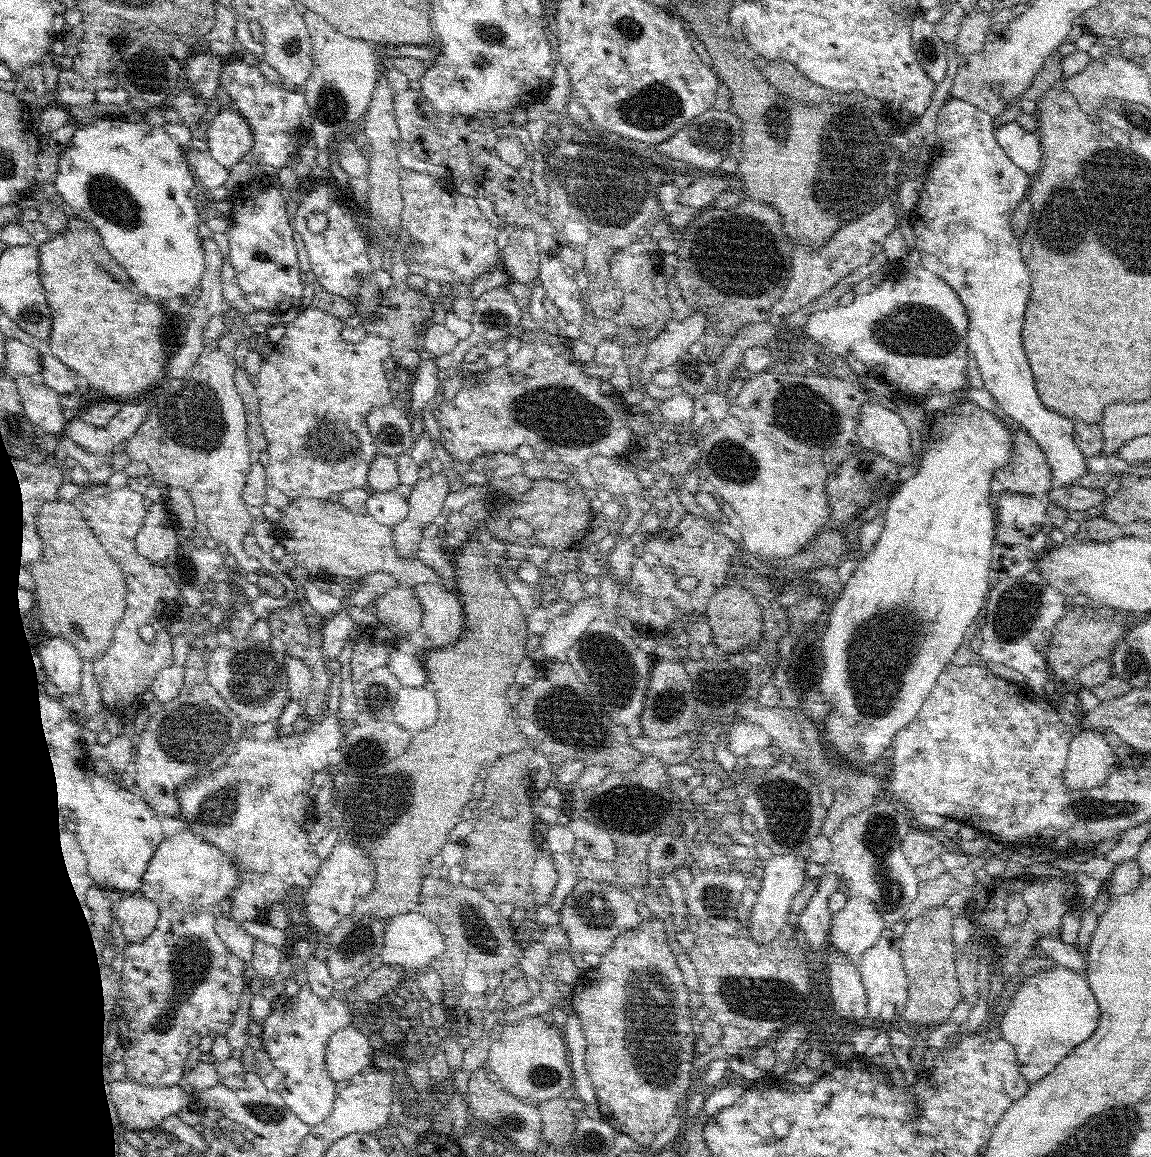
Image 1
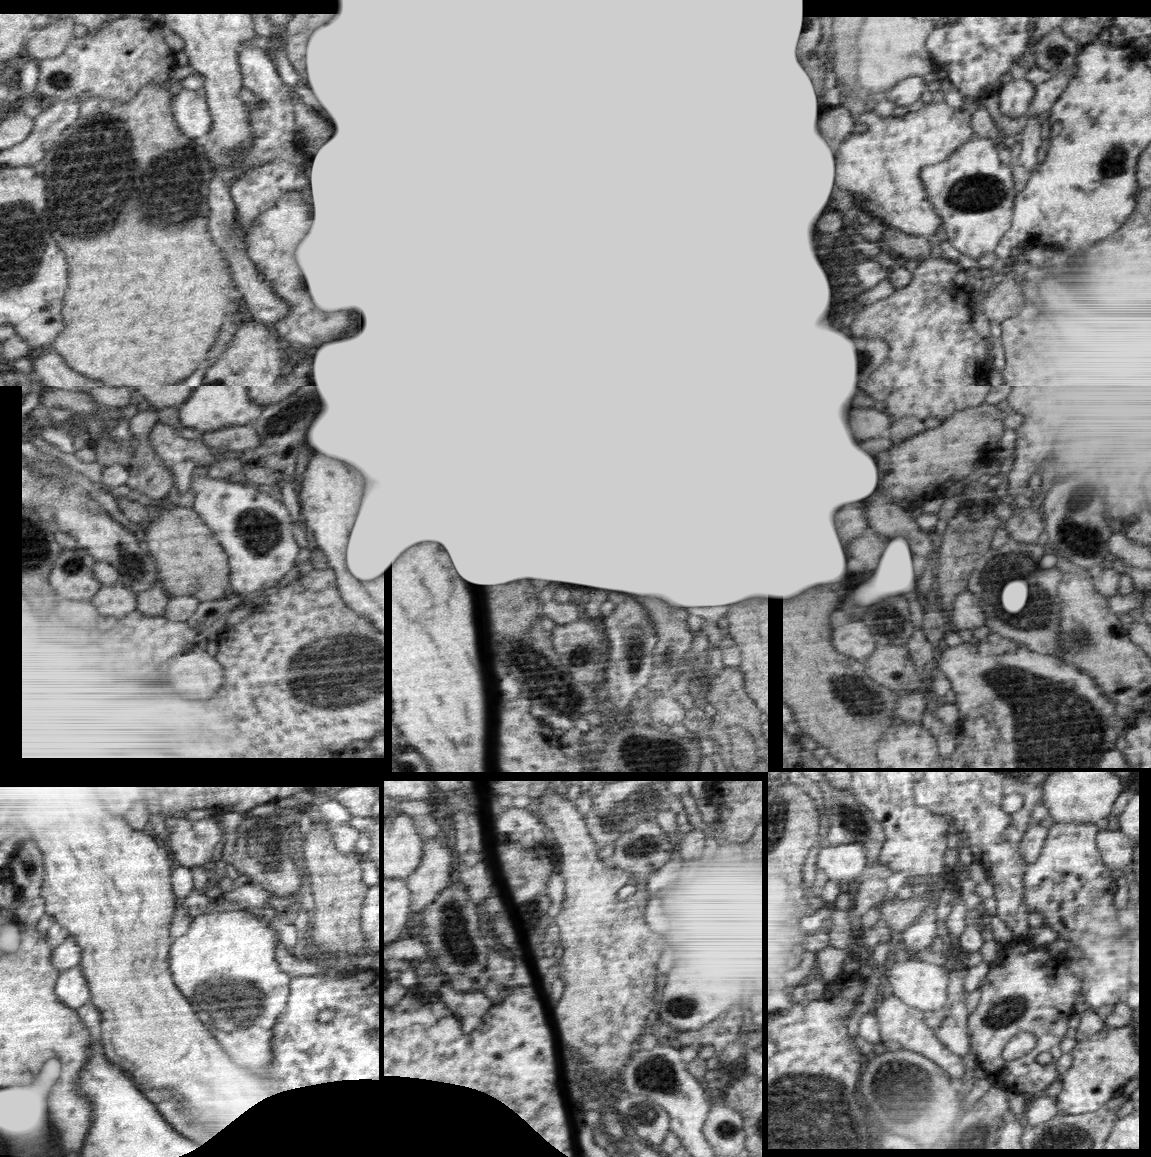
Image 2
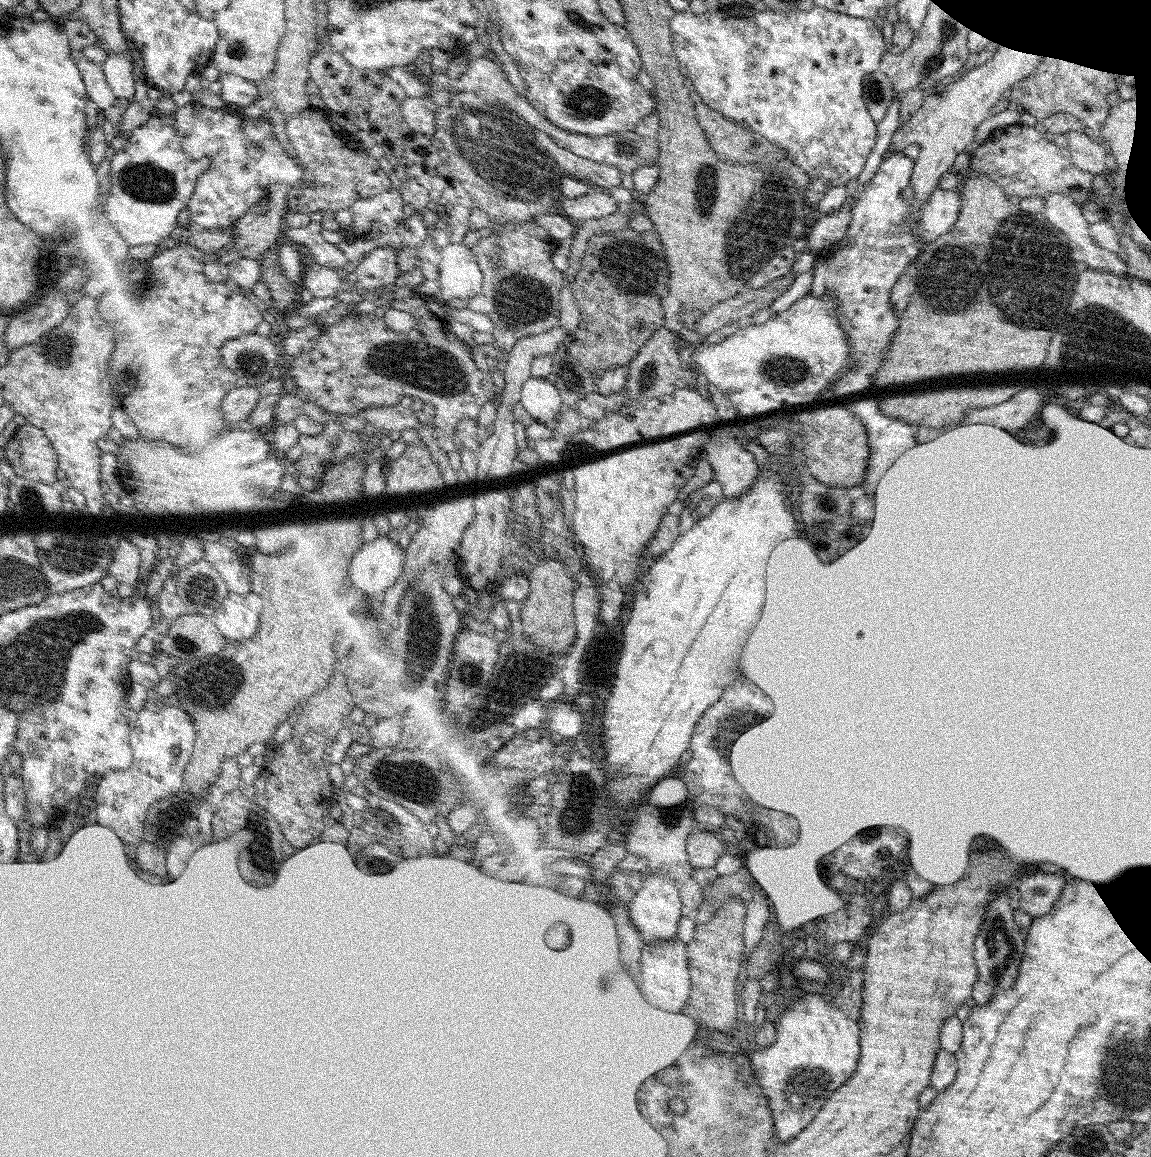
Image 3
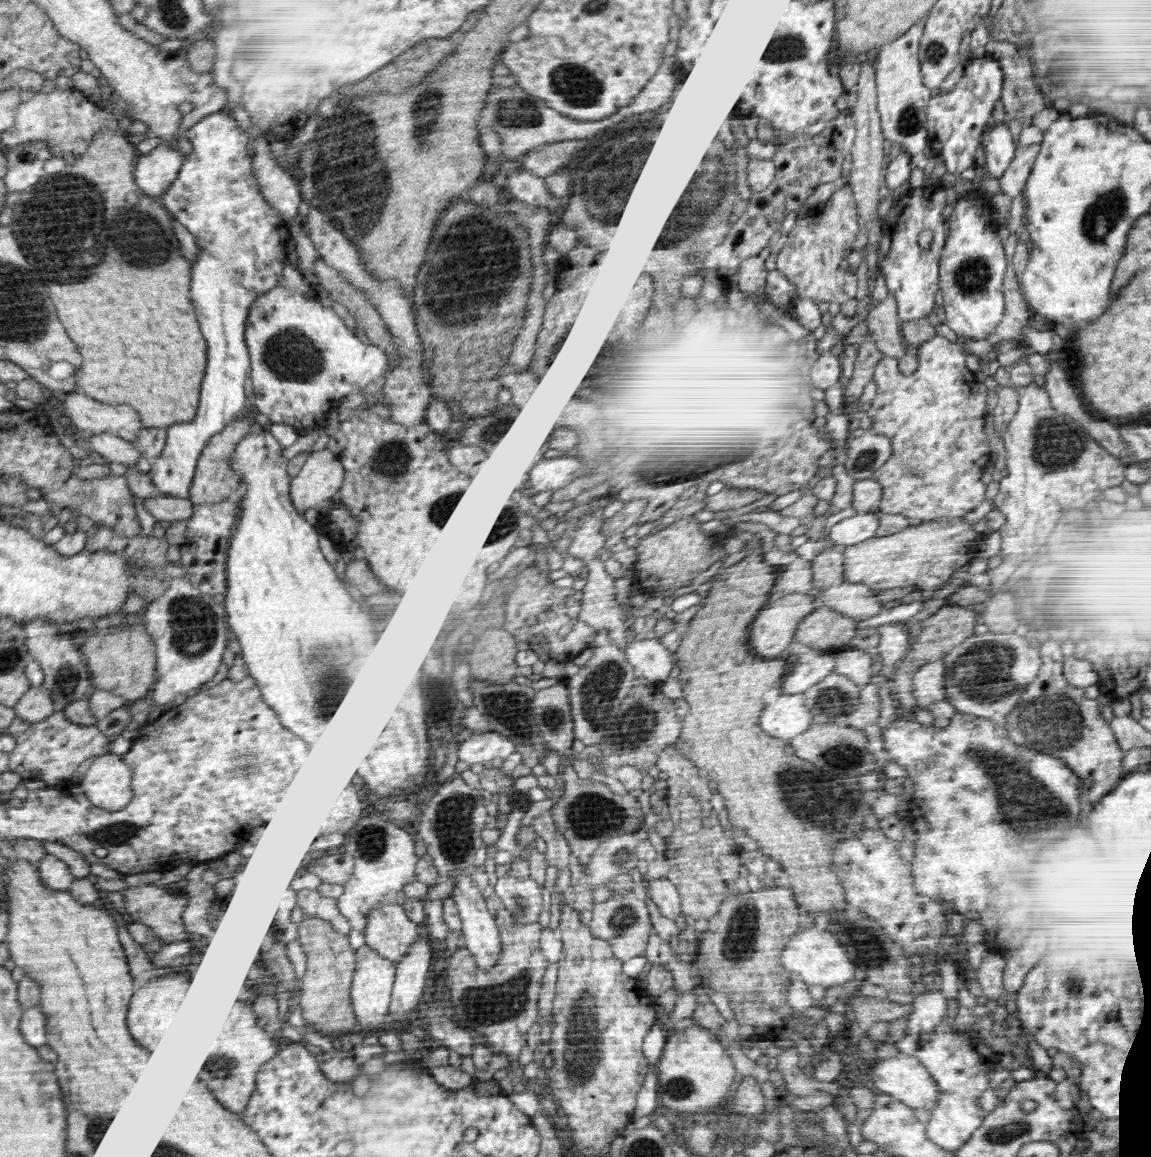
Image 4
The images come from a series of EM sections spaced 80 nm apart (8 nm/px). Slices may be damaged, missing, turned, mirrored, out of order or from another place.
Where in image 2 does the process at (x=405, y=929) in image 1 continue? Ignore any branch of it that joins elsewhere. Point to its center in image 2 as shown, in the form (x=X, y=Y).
(x=843, y=862)

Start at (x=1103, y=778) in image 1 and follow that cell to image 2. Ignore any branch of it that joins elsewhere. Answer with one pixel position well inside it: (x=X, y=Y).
(x=194, y=674)

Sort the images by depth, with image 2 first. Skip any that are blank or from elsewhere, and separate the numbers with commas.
2, 3, 4, 1

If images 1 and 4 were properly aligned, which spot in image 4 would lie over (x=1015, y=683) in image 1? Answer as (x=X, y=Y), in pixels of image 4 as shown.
(x=186, y=706)

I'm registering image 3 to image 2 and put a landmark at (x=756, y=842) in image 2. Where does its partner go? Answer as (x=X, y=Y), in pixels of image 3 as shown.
(x=277, y=841)

